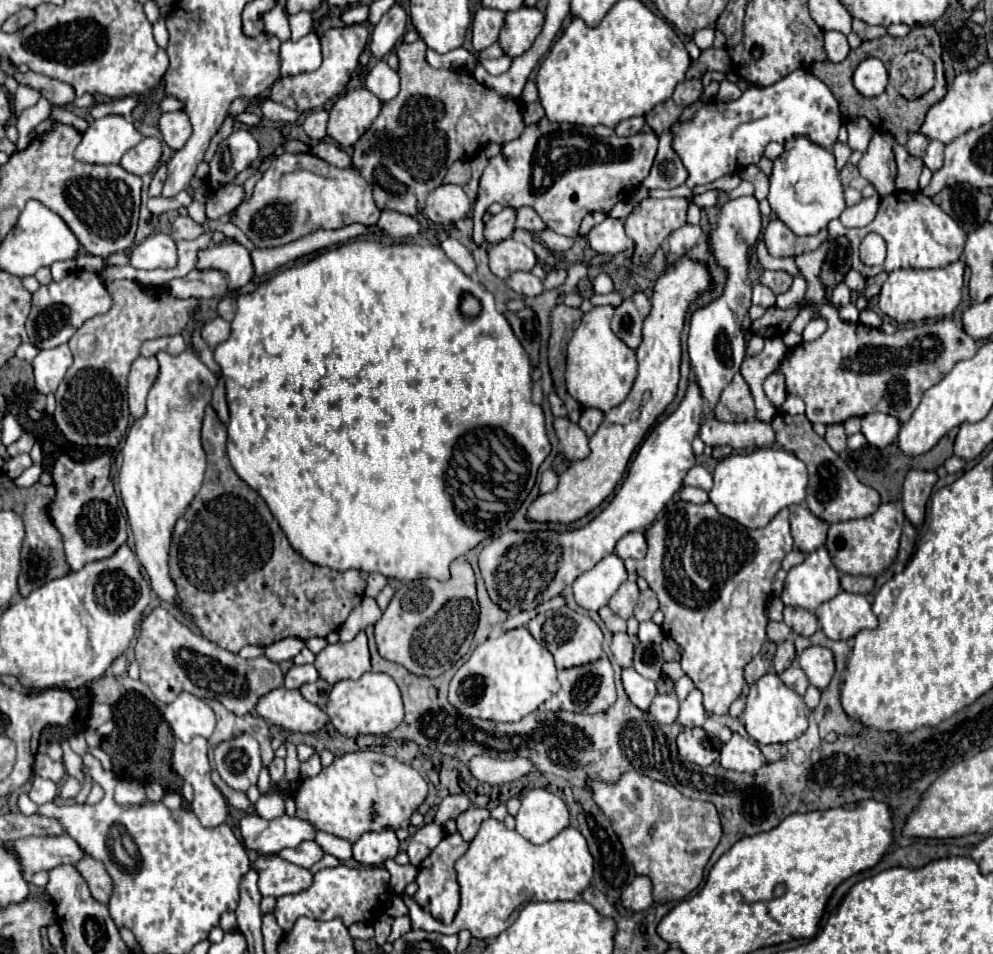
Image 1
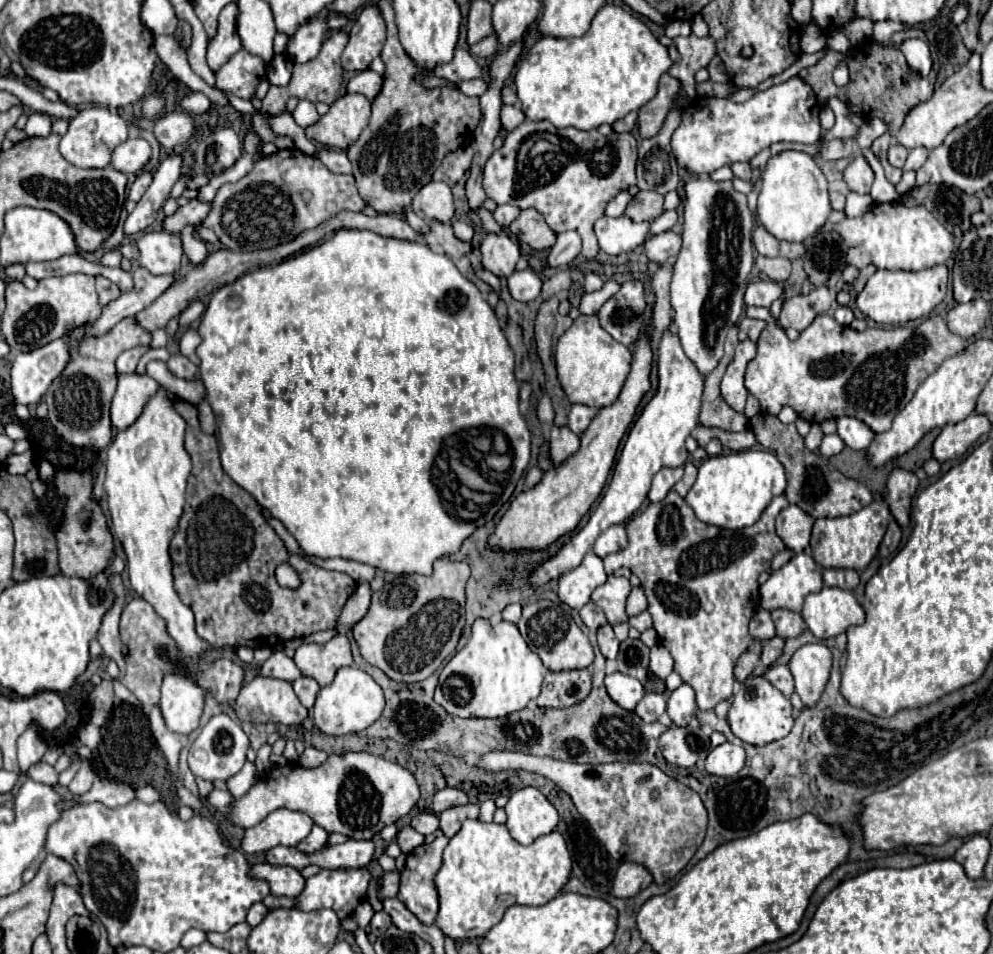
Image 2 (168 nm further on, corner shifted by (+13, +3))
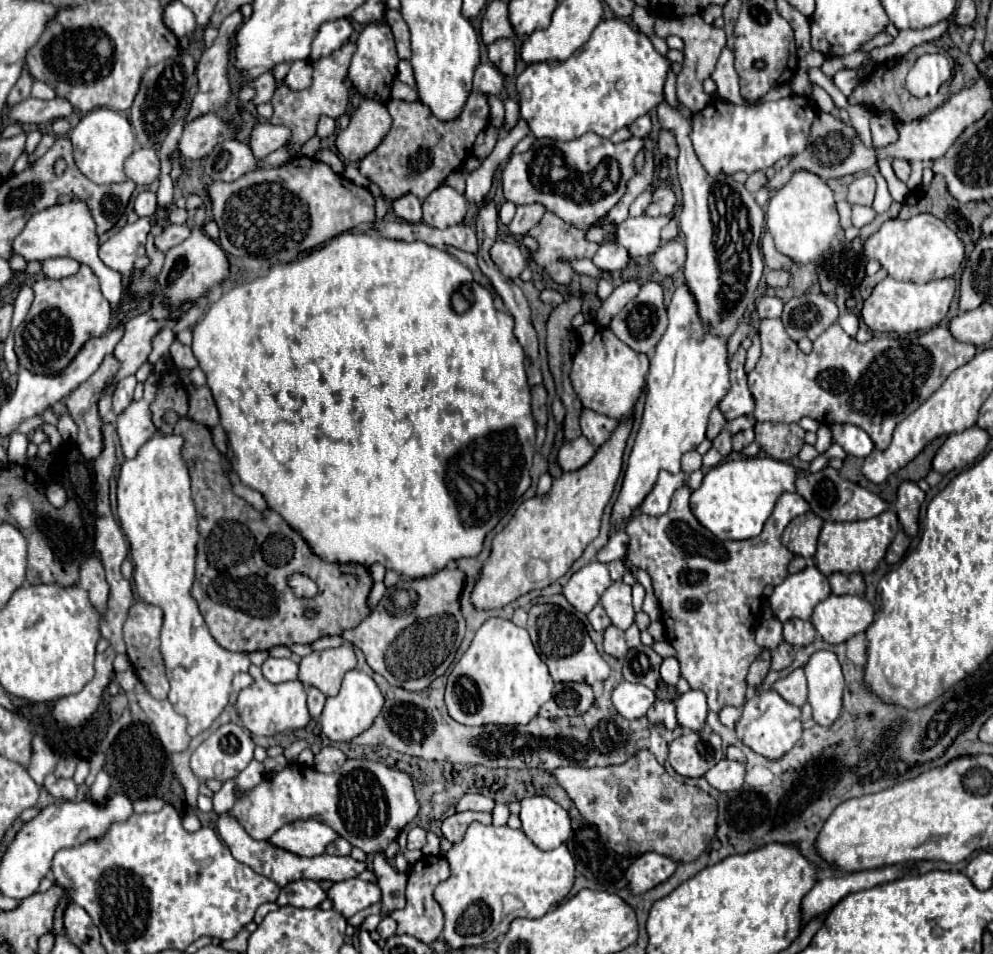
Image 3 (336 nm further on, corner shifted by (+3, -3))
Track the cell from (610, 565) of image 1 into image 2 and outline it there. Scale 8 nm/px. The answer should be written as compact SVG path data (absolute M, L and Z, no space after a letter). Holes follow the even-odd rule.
M589 551L583 557L579 567L565 571L561 575L557 595L571 609L579 611L589 601L593 589L603 585L605 581L607 581L607 575L605 575L605 569L603 569L603 561L593 551Z

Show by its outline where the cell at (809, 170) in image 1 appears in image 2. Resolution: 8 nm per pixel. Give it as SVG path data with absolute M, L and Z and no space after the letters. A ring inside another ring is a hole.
M783 151L769 159L761 177L757 219L775 239L801 243L807 237L813 237L827 223L829 213L827 179L813 157L801 151Z

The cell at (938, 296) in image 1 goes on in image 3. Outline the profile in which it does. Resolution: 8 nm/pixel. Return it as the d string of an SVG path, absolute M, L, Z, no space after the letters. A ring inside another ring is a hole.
M885 277L881 283L877 283L877 287L869 295L869 299L865 299L861 317L867 323L867 327L877 333L929 331L947 315L955 289L957 289L957 283L953 277L935 279L935 281L929 281L923 285Z

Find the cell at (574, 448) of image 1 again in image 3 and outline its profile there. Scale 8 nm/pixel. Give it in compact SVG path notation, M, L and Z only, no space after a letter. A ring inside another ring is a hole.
M577 437L573 441L567 441L557 455L557 461L563 471L577 471L581 469L591 457L595 455L595 447L585 439Z

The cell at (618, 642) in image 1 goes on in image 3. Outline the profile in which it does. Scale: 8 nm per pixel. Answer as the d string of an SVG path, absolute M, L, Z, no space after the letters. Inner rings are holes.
M609 625L605 631L605 641L603 641L603 649L605 653L623 659L623 655L627 655L627 643L625 643L625 633L621 629L617 629L615 625Z

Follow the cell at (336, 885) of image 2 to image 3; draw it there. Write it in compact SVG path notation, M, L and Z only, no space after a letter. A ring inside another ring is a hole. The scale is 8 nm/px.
M355 877L333 883L331 889L327 891L327 897L333 901L333 909L339 911L345 919L349 919L357 911L377 903L381 899L381 889L375 883L367 883Z

